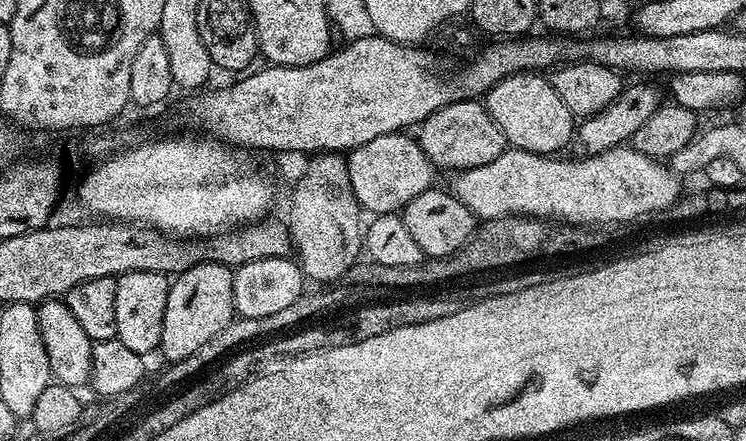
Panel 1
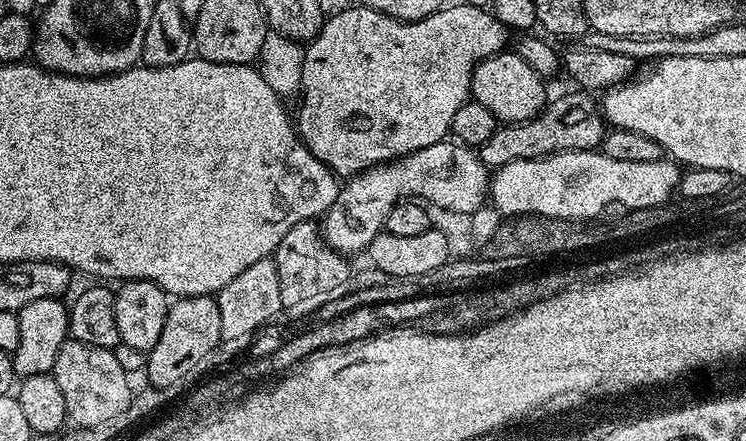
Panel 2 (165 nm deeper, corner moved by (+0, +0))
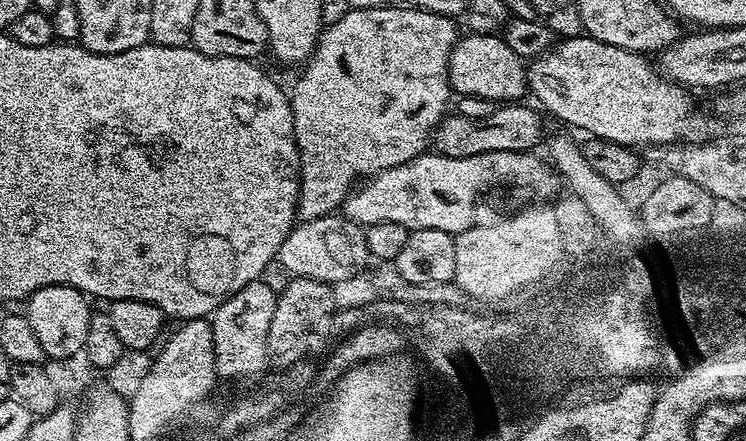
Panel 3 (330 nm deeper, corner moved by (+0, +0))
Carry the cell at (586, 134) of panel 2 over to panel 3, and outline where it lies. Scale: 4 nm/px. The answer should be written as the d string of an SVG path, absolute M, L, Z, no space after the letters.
M504 102L487 118L466 118L459 114L445 115L432 132L431 147L439 155L450 158L470 158L474 154L491 152L532 152L535 144L540 139L541 141L545 139L545 117L535 107L532 108L527 108L524 102Z

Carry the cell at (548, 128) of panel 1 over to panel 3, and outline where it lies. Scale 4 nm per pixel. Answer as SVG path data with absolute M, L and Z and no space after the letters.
M464 34L459 37L450 54L448 84L457 97L473 96L497 102L516 102L523 92L529 91L528 69L510 46L499 35L473 36Z

